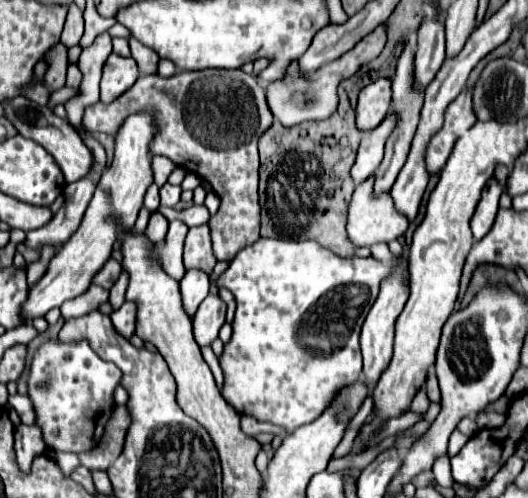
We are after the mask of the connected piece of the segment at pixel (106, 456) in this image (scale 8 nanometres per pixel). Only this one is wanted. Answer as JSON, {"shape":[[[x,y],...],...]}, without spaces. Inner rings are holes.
{"shape":[[[115,388],[113,396],[115,396],[115,408],[105,426],[100,444],[93,450],[78,454],[81,464],[89,470],[106,471],[123,450],[125,434],[131,423],[131,417],[125,406],[129,396],[125,388]]]}

